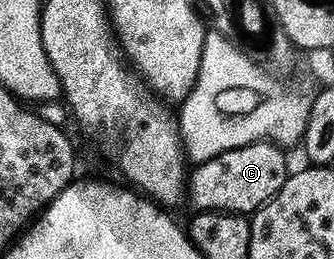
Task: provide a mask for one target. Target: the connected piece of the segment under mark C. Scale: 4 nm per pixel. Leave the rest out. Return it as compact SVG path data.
M257 141L232 151L224 151L207 161L199 161L188 173L188 201L198 211L225 211L253 214L284 187L288 176L283 146L272 141Z

